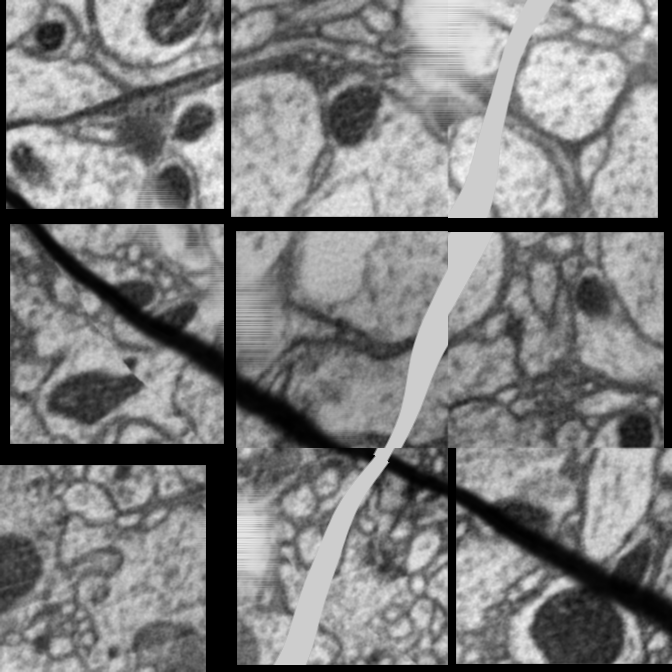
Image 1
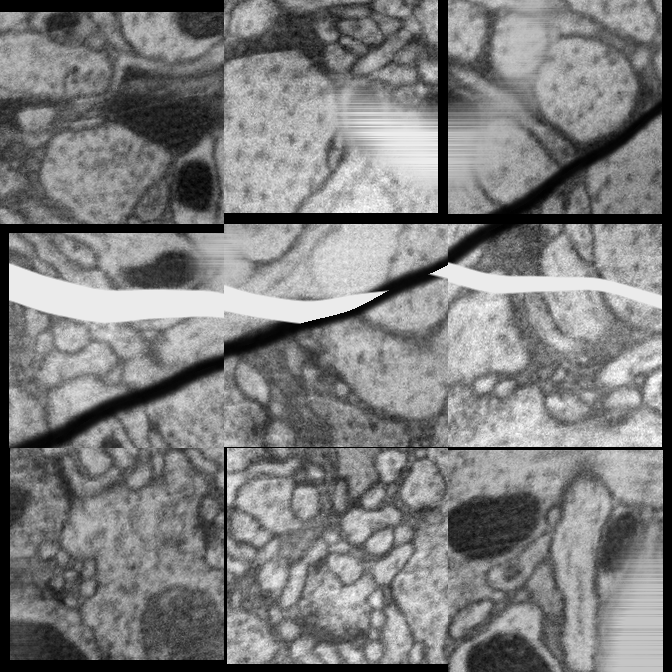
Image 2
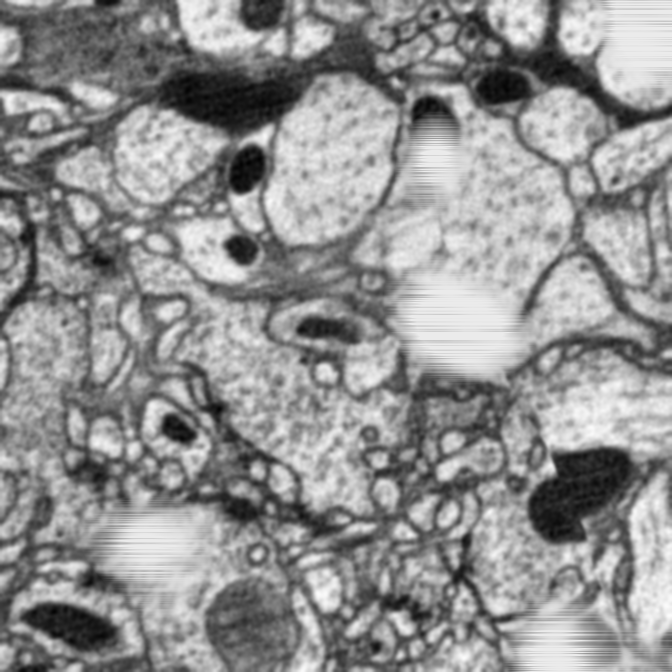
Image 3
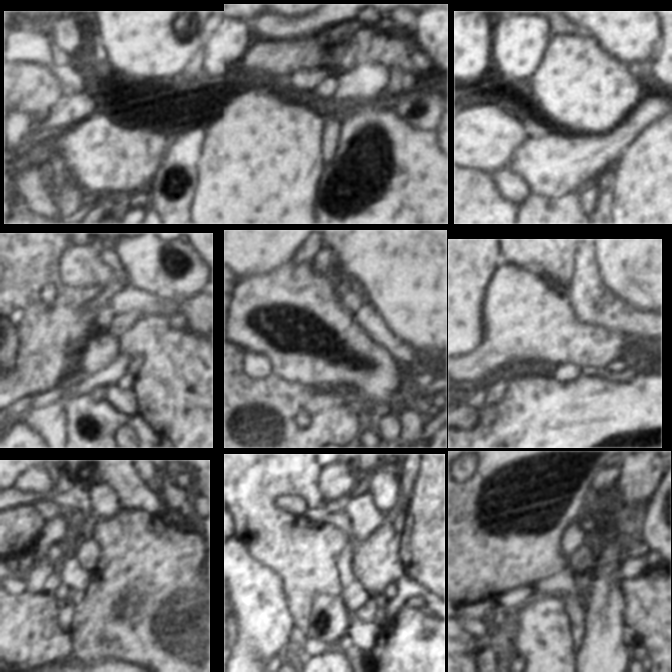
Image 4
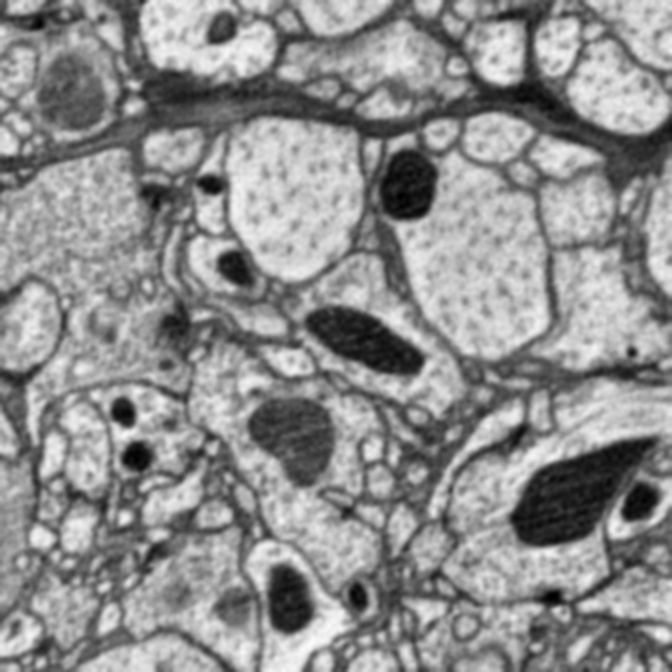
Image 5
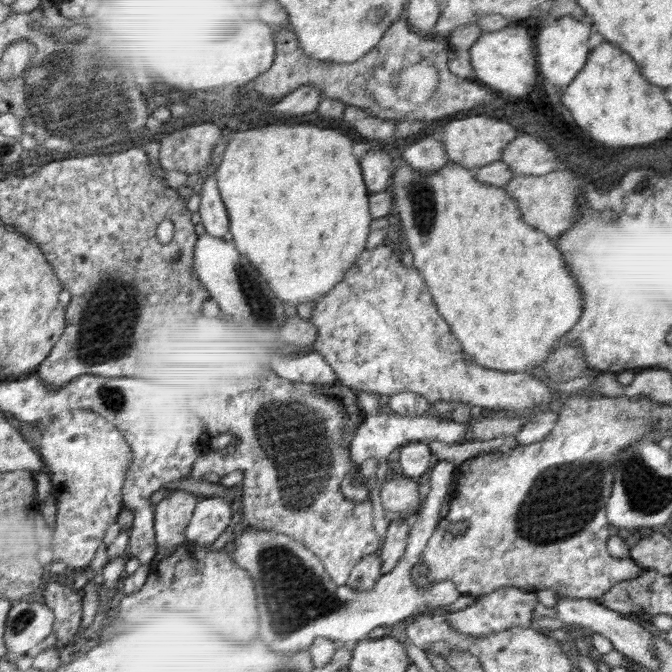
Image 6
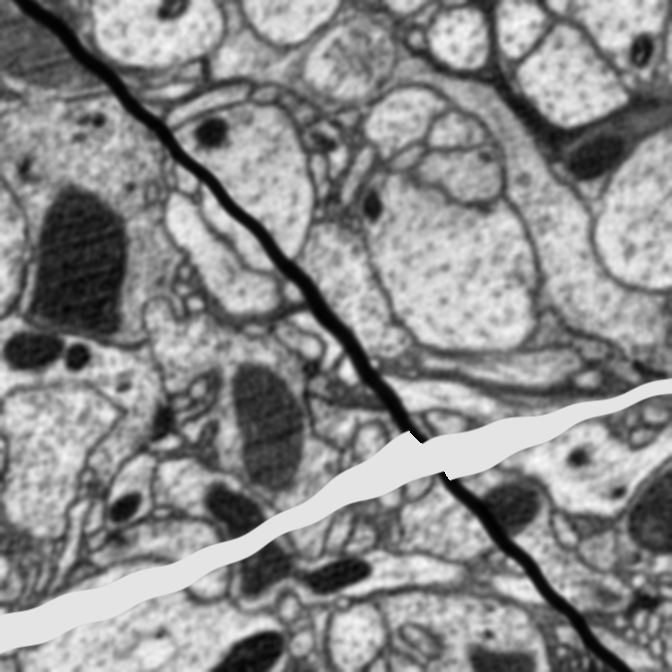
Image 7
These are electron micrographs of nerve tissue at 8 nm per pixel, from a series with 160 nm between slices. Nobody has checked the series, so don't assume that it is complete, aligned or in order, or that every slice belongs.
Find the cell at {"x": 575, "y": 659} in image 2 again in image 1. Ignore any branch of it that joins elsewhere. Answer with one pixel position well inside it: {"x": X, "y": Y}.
{"x": 621, "y": 488}

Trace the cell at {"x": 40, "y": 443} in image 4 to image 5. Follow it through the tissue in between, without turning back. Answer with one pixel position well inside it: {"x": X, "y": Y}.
{"x": 55, "y": 443}

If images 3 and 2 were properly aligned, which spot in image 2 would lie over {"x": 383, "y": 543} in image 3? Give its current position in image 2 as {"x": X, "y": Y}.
{"x": 313, "y": 553}

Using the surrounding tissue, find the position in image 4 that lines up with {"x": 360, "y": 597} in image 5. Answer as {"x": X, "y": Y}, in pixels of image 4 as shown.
{"x": 323, "y": 596}

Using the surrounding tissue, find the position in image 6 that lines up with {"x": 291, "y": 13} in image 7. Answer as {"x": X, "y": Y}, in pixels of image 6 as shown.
{"x": 338, "y": 34}

